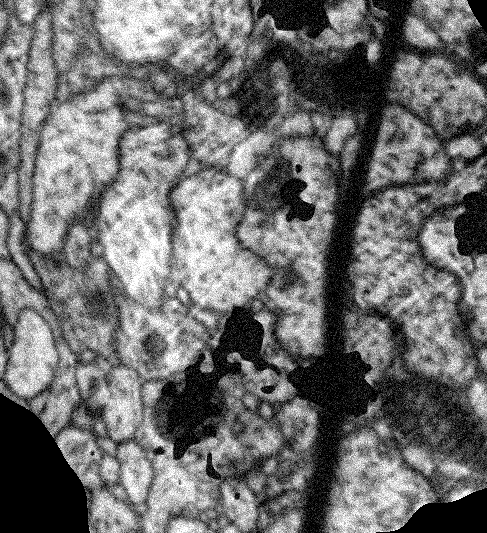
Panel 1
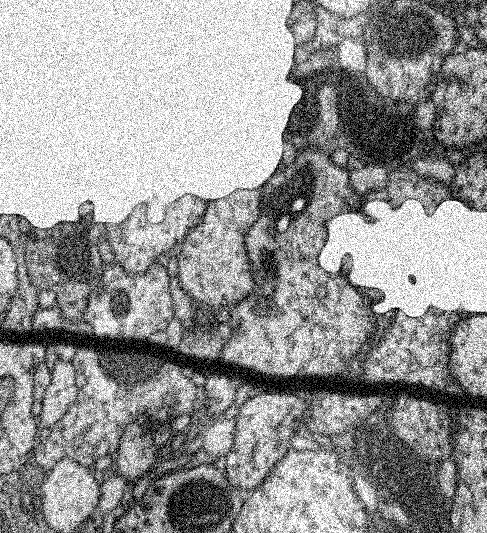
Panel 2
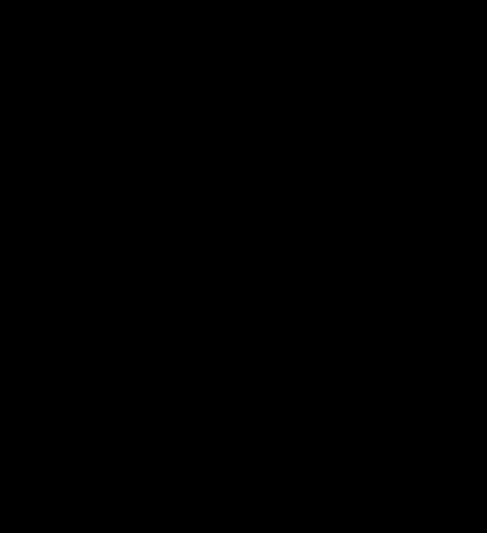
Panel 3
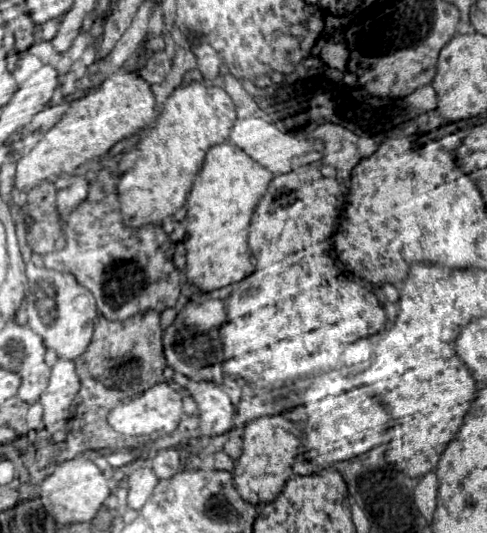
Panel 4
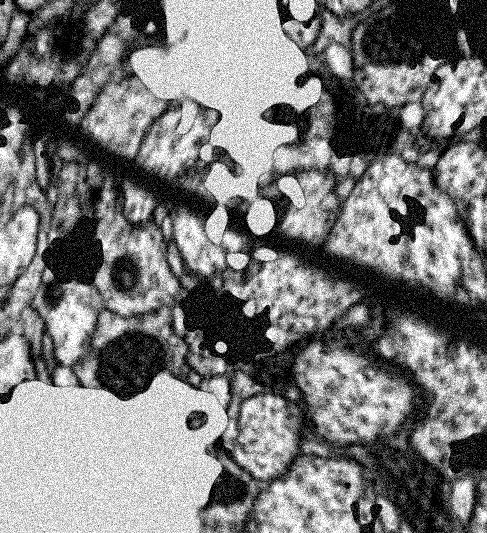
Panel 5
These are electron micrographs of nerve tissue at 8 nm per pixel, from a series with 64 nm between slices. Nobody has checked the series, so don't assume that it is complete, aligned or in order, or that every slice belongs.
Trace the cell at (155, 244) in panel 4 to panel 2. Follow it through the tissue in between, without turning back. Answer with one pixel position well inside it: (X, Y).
(126, 310)

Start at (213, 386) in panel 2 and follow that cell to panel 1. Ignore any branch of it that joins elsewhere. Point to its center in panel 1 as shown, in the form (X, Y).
(300, 424)

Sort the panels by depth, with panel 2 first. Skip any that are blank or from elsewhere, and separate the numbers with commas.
2, 1, 5, 4

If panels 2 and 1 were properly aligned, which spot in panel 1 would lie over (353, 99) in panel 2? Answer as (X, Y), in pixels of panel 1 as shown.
(300, 63)

